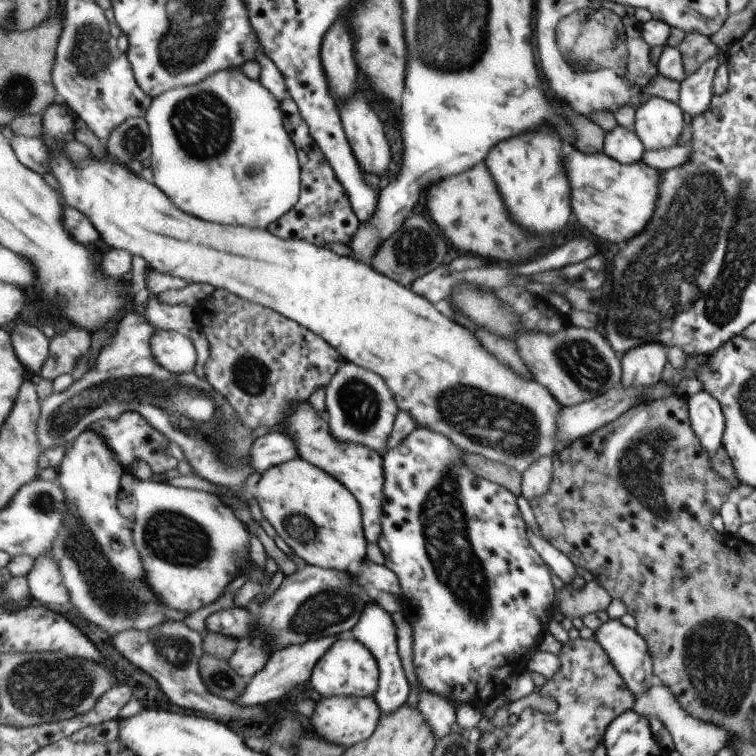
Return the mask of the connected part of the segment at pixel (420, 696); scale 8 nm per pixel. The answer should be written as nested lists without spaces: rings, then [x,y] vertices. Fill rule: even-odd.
[[[417,684],[416,708],[426,718],[427,724],[431,726],[431,732],[435,732],[435,740],[447,736],[455,721],[454,708],[445,698],[435,694],[434,691],[427,692]]]

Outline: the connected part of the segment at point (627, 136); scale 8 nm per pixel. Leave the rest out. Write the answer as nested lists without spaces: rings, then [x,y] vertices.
[[[617,124],[613,132],[605,133],[602,150],[605,156],[619,161],[622,165],[641,163],[643,152],[646,151],[634,132],[629,132]]]

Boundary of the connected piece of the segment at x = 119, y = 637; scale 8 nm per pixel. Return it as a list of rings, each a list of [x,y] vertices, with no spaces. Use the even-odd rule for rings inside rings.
[[[167,620],[151,630],[127,630],[110,634],[111,644],[131,664],[153,677],[164,694],[177,706],[203,712],[213,718],[247,718],[263,720],[265,710],[261,706],[242,706],[241,703],[226,700],[213,694],[201,678],[200,658],[204,655],[203,634],[191,630],[183,621]]]

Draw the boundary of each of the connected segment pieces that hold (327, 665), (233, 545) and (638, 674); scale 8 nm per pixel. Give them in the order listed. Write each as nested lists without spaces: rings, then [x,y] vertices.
[[[333,640],[311,669],[307,684],[321,697],[373,697],[378,688],[378,663],[374,655],[358,640]]]
[[[127,472],[123,475],[122,490],[133,496],[136,504],[134,542],[146,568],[145,580],[167,608],[191,614],[218,600],[235,576],[241,576],[243,564],[251,560],[249,538],[251,530],[225,500],[215,493],[192,488],[174,487],[165,481],[140,480]]]
[[[608,618],[601,623],[593,638],[602,645],[611,664],[626,681],[627,688],[634,693],[635,699],[641,696],[655,680],[643,638],[617,618]]]

